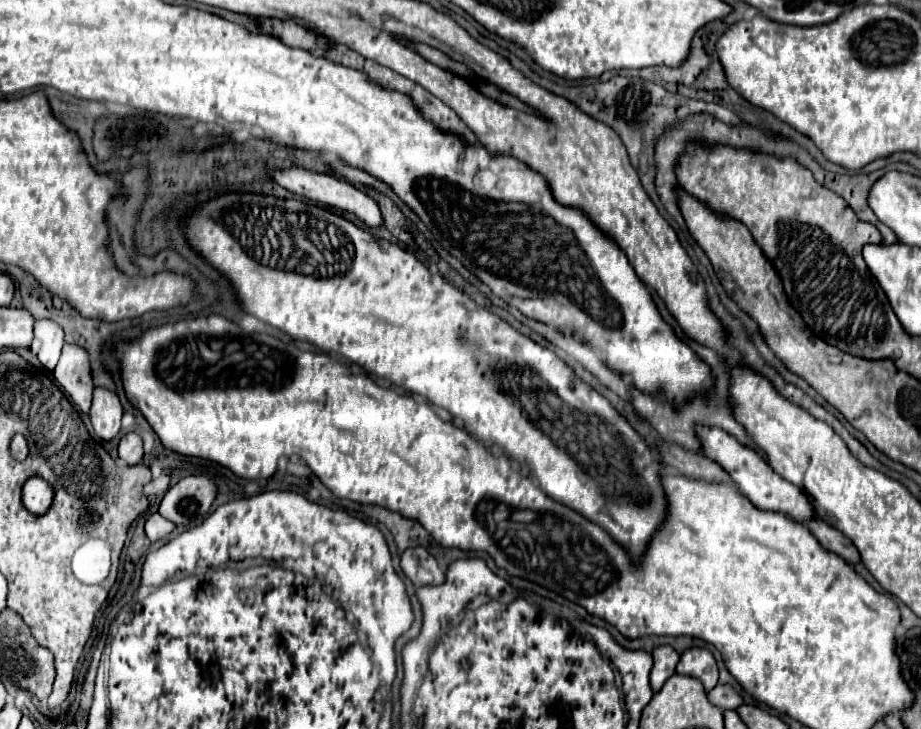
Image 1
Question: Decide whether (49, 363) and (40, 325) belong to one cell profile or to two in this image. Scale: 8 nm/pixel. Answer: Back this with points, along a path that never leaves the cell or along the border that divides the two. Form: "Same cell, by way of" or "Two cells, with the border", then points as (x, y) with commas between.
Same cell, by way of (52, 361)

